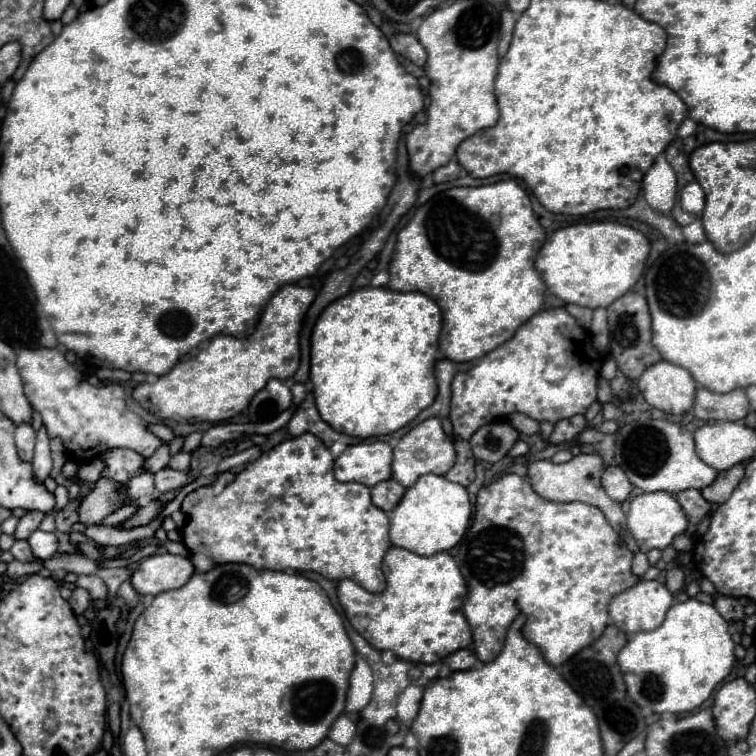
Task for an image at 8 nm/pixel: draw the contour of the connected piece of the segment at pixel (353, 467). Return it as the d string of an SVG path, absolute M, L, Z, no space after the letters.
M385 441L349 445L335 459L335 479L343 483L357 481L373 487L393 475L391 461L393 449Z

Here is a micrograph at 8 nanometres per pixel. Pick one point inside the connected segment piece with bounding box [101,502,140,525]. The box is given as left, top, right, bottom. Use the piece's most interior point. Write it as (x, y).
(120, 515)

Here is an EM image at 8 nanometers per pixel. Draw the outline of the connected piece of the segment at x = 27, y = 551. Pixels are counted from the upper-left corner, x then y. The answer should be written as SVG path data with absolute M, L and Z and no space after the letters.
M15 539L13 547L11 547L11 553L15 559L19 561L33 561L33 553L31 553L31 547L25 539Z

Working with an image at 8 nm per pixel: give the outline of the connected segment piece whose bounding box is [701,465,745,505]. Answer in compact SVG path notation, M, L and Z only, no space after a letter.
M735 465L735 467L727 469L727 471L721 471L717 475L717 479L709 487L705 487L701 491L703 497L707 501L711 501L711 503L717 503L717 505L723 503L723 501L727 501L727 497L733 493L735 485L743 479L743 473L745 473L743 465Z

